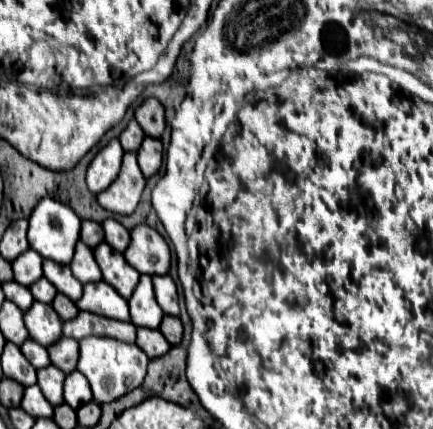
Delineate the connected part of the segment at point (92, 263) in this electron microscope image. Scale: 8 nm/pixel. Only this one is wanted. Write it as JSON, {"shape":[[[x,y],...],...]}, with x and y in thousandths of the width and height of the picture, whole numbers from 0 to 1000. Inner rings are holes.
{"shape":[[[178,562],[173,594],[169,594],[169,608],[159,613],[159,622],[187,660],[233,655],[233,627],[215,599],[215,580],[206,571],[196,571],[192,562]]]}

